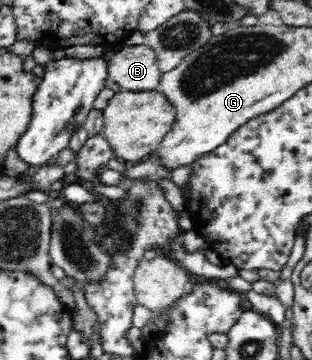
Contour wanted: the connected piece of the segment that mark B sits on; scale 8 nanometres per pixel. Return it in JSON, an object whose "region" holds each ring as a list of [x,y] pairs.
{"region":[[[146,45],[127,46],[108,62],[108,78],[122,91],[154,92],[163,75],[156,52]]]}

